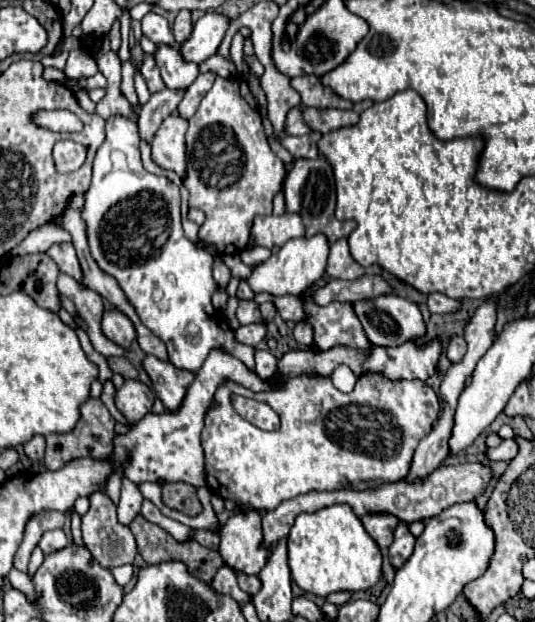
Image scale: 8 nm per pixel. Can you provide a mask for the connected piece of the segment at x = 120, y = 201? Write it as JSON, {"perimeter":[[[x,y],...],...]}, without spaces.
{"perimeter":[[[123,115],[107,119],[107,139],[97,149],[93,161],[93,181],[85,193],[85,205],[81,209],[93,259],[105,273],[113,275],[119,281],[121,289],[125,291],[129,303],[135,307],[143,325],[149,327],[167,345],[169,361],[175,367],[197,373],[211,349],[225,349],[233,357],[241,359],[249,369],[255,369],[253,361],[255,349],[237,343],[233,339],[233,329],[229,327],[229,323],[225,323],[223,315],[215,311],[215,307],[211,305],[211,295],[217,291],[217,283],[211,273],[213,257],[203,249],[197,249],[185,237],[181,227],[179,207],[181,207],[179,187],[171,183],[167,177],[151,175],[141,165],[137,123]]]}

